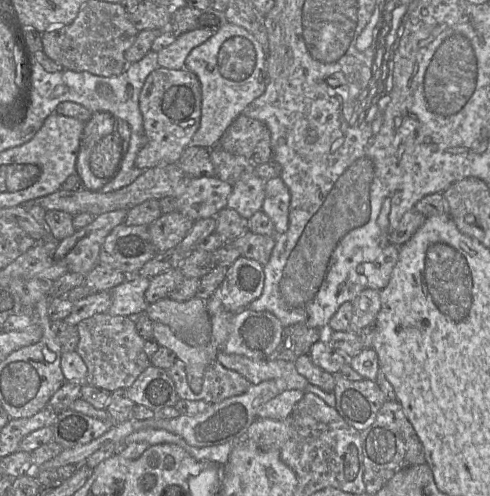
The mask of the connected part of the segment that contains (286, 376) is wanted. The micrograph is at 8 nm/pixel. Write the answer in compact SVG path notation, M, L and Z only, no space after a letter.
M223 351L218 353L217 361L225 368L239 373L251 385L274 380L281 392L300 390L307 393L305 389L309 382L296 371L294 362L268 358L252 359Z

